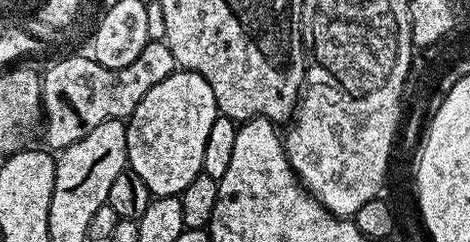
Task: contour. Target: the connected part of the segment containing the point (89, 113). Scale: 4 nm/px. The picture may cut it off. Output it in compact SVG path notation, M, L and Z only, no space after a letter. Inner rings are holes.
M149 40L148 45L130 62L130 66L121 68L107 68L98 63L91 55L68 56L57 64L52 64L42 76L44 85L44 98L42 101L42 133L44 132L43 143L52 150L63 150L70 147L74 142L86 138L94 126L102 126L107 120L124 120L132 115L132 111L146 98L146 93L153 86L158 86L162 78L170 78L170 74L177 71L178 65L174 54L170 54L170 46L163 40Z

